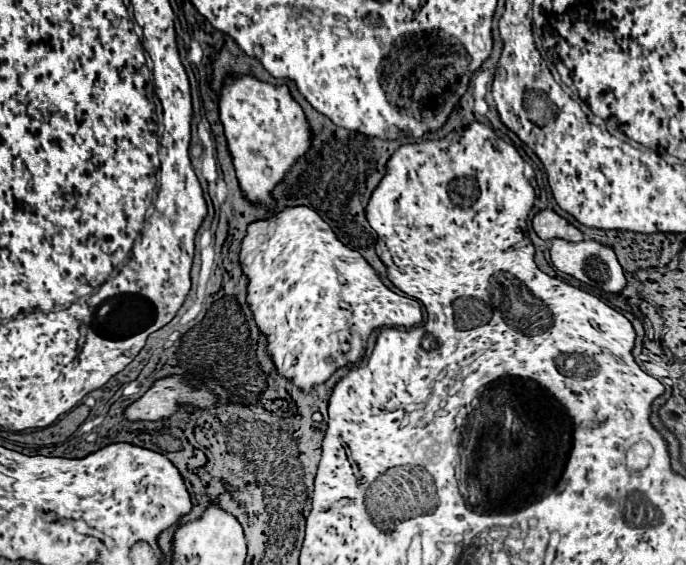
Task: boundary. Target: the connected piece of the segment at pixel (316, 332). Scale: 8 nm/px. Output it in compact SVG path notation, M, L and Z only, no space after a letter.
M285 208L269 217L276 218L258 220L247 228L247 236L241 244L241 264L249 280L247 302L251 304L259 330L269 338L267 350L279 374L289 378L295 386L309 392L315 384L323 384L337 368L347 366L347 350L353 334L357 334L361 342L367 342L367 336L375 328L415 326L423 320L421 304L409 296L391 292L357 250L337 240L331 226L325 224L313 208Z

